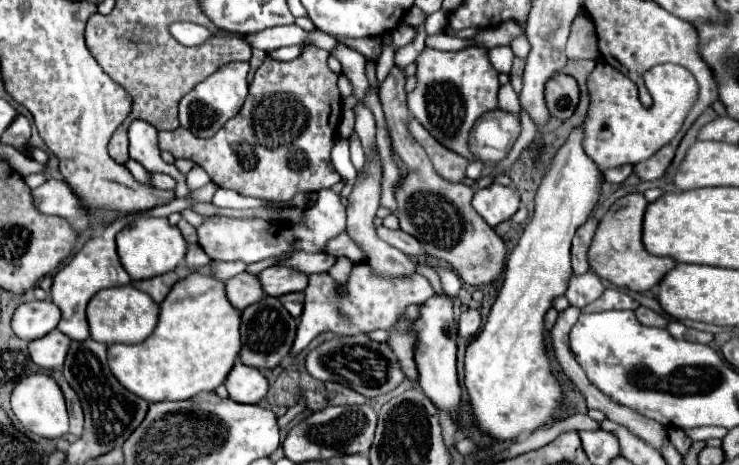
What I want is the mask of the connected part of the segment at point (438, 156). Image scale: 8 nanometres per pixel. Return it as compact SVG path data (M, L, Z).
M414 118L408 120L408 132L424 146L428 158L434 164L434 170L442 178L446 178L450 182L462 182L464 180L464 170L468 166L466 158L454 154L452 150L448 150L440 142L436 142L430 136L430 132L426 132L426 128L422 128L422 124L418 124L418 120L414 120Z

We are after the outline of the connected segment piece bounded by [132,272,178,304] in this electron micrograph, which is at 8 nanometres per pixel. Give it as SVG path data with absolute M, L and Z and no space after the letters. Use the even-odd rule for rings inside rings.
M166 272L166 276L154 276L150 280L138 280L138 282L132 282L132 286L150 294L152 300L156 304L160 304L166 298L166 294L170 292L170 288L176 284L176 280L178 280L176 272Z

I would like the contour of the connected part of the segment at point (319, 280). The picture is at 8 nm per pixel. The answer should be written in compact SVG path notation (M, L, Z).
M358 262L352 266L352 272L344 288L328 272L312 274L308 288L304 290L306 302L304 302L304 312L300 316L292 354L298 354L300 350L304 350L322 332L332 332L338 336L356 336L356 334L368 334L378 328L388 330L396 324L398 316L404 312L406 306L422 304L432 294L434 290L430 282L416 272L414 276L386 278L386 276L378 276L376 272L372 272L366 262Z

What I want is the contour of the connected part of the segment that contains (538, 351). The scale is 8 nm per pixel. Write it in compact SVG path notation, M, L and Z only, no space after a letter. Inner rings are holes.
M576 128L566 140L566 144L554 156L554 162L536 192L534 216L524 228L524 234L520 236L518 246L508 256L504 284L500 288L496 302L492 304L488 322L484 330L466 348L464 384L468 392L472 422L478 430L482 430L484 434L488 434L498 442L524 438L526 434L554 422L556 420L554 414L562 404L562 386L554 378L552 364L546 354L544 316L552 308L552 300L558 296L564 296L566 292L566 284L572 274L572 266L570 266L572 236L578 230L578 226L582 226L590 218L602 188L602 172L582 150L582 138L584 138L584 130Z

